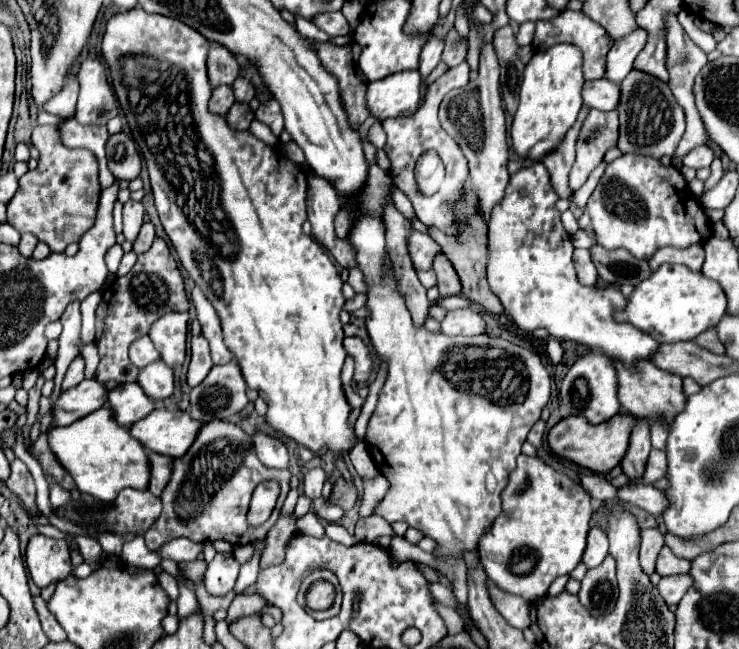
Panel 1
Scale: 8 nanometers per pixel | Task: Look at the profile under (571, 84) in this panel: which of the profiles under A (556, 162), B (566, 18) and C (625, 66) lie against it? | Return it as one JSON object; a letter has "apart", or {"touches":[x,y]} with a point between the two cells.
{"A":{"touches":[565,134]},"B":{"touches":[575,47]},"C":"apart"}

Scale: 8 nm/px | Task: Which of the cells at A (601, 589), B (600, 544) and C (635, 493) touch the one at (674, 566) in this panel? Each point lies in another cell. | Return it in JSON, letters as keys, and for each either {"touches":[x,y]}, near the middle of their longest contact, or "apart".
{"A":"apart","B":"apart","C":"apart"}

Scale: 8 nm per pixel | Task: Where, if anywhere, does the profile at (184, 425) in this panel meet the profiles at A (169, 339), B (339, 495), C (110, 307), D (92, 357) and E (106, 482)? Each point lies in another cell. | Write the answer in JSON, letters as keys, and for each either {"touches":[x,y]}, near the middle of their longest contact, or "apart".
{"A":"apart","B":"apart","C":"apart","D":"apart","E":{"touches":[137,439]}}

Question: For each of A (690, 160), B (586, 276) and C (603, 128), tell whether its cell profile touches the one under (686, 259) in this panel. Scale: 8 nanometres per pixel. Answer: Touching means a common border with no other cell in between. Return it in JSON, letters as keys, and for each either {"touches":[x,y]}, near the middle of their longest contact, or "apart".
{"A":"apart","B":"apart","C":"apart"}

